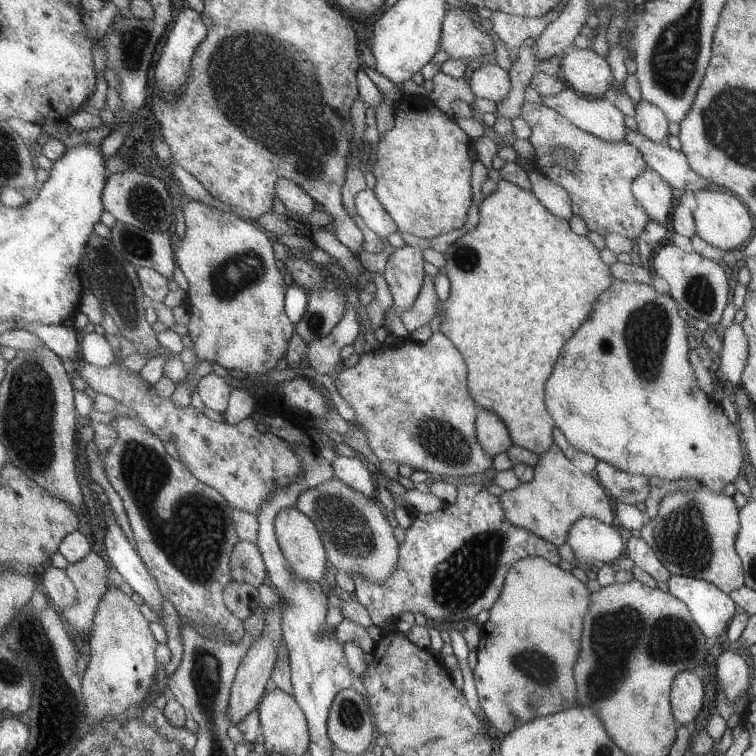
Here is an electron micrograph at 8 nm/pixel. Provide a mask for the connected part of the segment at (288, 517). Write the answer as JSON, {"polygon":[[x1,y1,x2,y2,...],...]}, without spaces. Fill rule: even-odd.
{"polygon":[[294,507,281,509,276,518,277,539,284,551,286,560,294,568,294,578,296,580,310,580,316,582,324,576,326,572,326,551,323,540,320,540,321,531,317,530,317,525,301,510]]}

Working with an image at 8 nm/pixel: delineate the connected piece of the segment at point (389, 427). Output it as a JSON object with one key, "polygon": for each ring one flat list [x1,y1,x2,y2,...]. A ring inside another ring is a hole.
{"polygon":[[440,332,432,333,432,336,418,344,418,342,412,342,409,338,406,340,397,341,395,345,384,347,383,345,377,350,372,352,362,353,359,356,359,362,352,368,345,367,342,369,334,384,340,393,340,396,346,401,346,404,354,410,355,422,354,424,364,432,366,436,366,442,368,442,368,448,372,450,373,454,378,457,378,461,392,460,398,462,398,464,410,464,412,468,416,470,423,470,427,474,436,474,438,476,470,476,471,474,481,474,486,472,486,468,492,464,492,456,486,454,486,450,478,442,476,420,477,415,480,413,478,404,473,399,473,395,469,393,468,386,468,364,465,362,465,357,454,346,453,342,450,342,449,338,446,338,445,334]]}

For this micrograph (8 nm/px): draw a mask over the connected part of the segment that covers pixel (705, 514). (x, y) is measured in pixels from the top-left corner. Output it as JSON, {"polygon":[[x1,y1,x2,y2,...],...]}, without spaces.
{"polygon":[[704,484,698,486,698,490,690,492,670,491,661,502,660,513,646,520,640,534,672,576,702,579,730,594,745,585,745,569,734,548,741,530,738,506,734,497,714,492]]}

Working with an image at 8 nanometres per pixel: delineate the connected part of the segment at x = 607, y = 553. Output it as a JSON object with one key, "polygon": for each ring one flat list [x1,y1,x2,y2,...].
{"polygon":[[582,517,574,522,567,543,576,560,582,560,588,566,612,563,624,552,624,538,614,524,592,517]]}

